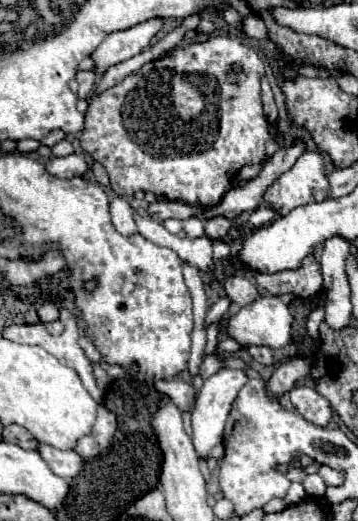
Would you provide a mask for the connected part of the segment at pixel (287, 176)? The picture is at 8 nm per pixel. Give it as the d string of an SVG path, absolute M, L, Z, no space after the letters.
M305 152L291 170L287 170L267 192L265 200L277 214L285 216L297 206L323 202L329 192L325 178L325 154Z

